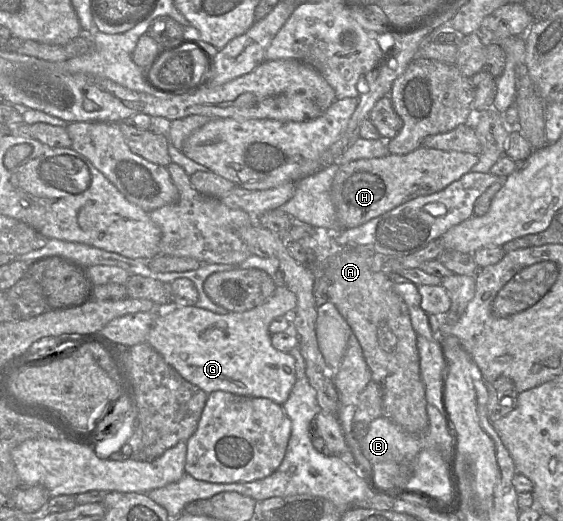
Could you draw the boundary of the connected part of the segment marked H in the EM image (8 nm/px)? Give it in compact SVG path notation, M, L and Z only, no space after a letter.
M420 146L406 155L359 159L339 166L331 186L331 199L339 224L354 228L419 196L445 189L479 162L479 155Z

